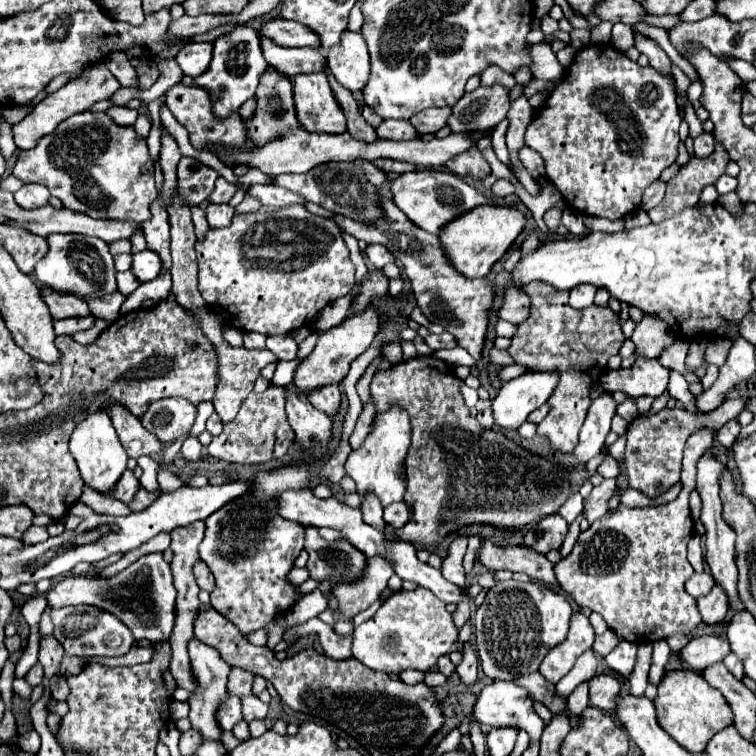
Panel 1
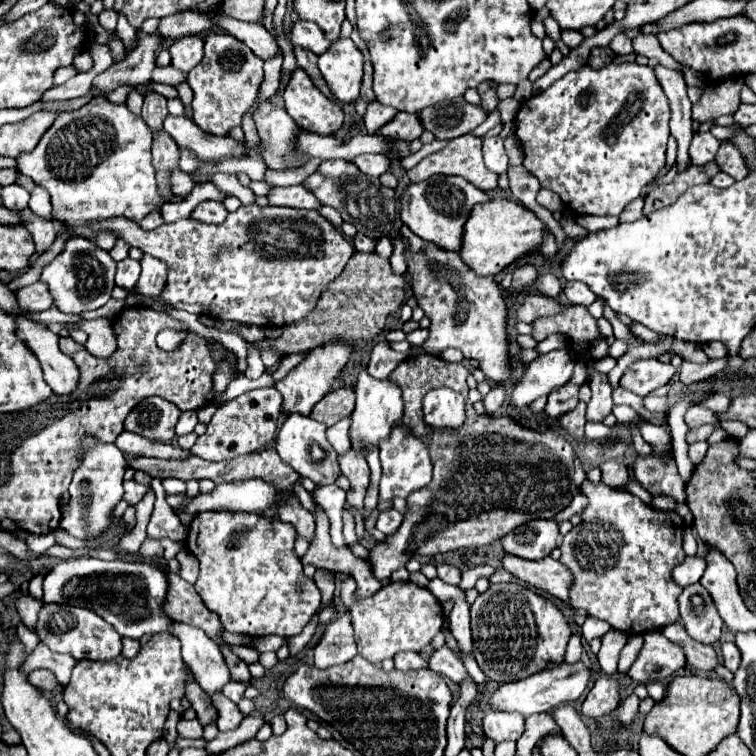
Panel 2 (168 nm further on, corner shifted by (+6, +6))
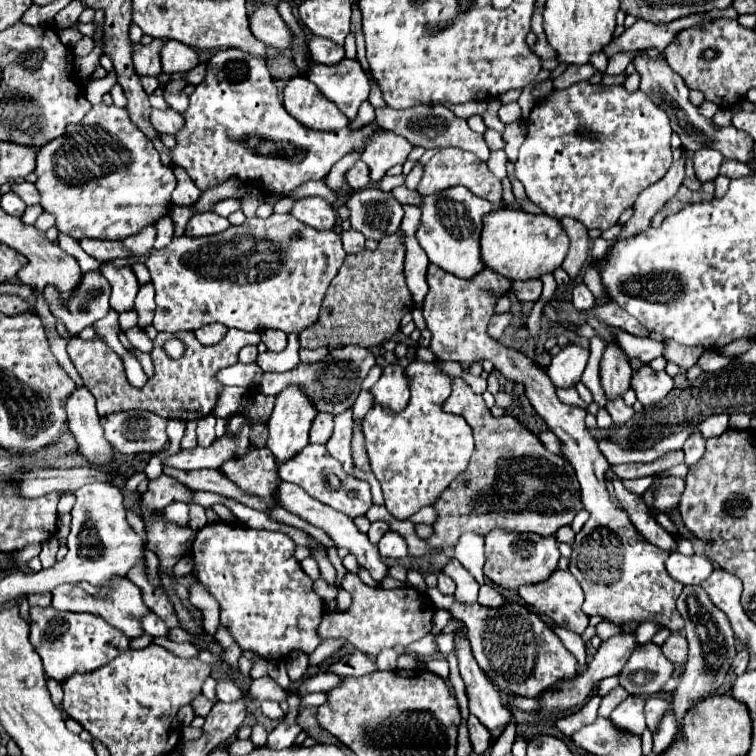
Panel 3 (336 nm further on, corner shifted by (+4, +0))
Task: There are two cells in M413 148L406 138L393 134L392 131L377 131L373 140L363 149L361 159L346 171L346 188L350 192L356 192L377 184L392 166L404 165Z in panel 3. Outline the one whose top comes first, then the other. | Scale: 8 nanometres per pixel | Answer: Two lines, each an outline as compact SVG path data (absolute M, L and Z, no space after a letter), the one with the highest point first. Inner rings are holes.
M377 131L361 153L362 162L368 166L371 183L377 184L392 166L404 165L413 148L406 138L393 134L392 131Z
M361 159L353 164L345 173L346 188L350 192L365 190L373 184L370 181L368 166Z

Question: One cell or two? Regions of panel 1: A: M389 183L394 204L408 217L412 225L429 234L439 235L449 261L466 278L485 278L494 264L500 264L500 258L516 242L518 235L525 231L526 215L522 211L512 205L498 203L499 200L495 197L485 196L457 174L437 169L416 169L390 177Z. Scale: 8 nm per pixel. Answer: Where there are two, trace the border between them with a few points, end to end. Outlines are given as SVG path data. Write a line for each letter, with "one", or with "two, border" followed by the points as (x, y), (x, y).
A: two, border (498, 203), (480, 204), (462, 213), (452, 219), (440, 231), (439, 235)

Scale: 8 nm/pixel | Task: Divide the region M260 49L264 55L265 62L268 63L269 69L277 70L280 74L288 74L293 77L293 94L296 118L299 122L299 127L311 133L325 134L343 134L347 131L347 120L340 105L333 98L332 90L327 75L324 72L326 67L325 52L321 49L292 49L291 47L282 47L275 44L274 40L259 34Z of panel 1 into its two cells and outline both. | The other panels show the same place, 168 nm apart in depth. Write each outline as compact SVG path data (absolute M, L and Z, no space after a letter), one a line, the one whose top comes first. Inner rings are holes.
M259 34L260 49L269 69L295 77L298 74L325 70L325 52L321 49L292 49L275 44L274 40Z
M324 71L293 77L293 94L299 127L311 133L343 134L347 120L333 98Z

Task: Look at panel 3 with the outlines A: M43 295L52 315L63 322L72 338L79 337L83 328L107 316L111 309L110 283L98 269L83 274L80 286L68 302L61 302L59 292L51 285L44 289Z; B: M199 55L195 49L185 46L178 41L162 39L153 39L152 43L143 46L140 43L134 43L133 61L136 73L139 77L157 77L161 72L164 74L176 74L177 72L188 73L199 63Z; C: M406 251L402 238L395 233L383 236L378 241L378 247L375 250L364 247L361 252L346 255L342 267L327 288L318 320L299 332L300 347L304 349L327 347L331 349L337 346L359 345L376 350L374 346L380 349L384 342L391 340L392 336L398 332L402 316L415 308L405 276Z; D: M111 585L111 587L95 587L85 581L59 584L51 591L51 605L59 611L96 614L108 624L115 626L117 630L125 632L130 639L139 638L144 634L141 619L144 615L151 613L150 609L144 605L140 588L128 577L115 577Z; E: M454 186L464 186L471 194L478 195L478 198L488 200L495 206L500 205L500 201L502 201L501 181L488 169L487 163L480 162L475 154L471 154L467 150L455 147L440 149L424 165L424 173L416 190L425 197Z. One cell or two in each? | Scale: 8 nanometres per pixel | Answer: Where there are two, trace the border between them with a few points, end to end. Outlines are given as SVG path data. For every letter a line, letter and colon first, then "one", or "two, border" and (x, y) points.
A: one
B: two, border (165, 41), (159, 49), (159, 61), (162, 71)
C: one
D: one
E: one

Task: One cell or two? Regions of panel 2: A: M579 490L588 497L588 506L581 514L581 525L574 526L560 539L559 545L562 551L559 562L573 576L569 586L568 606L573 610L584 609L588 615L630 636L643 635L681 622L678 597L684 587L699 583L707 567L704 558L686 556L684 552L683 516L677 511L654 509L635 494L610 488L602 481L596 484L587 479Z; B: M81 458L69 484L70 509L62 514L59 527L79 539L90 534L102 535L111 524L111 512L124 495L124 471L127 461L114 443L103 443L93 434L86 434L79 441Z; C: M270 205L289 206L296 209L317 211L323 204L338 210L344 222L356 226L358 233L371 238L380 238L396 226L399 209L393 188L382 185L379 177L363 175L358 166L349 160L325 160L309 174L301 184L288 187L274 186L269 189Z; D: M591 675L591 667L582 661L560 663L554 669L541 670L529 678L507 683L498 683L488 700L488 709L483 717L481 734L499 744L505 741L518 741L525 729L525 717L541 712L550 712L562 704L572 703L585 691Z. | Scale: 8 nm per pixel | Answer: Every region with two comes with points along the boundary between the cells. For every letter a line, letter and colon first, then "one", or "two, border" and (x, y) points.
A: two, border (686, 556), (671, 571), (673, 580), (682, 588)
B: one
C: two, border (301, 184), (308, 188), (321, 204)
D: two, border (488, 708), (499, 711), (515, 711), (524, 717)

